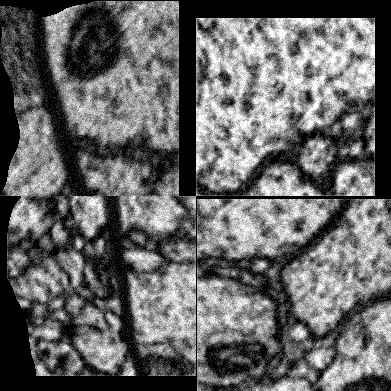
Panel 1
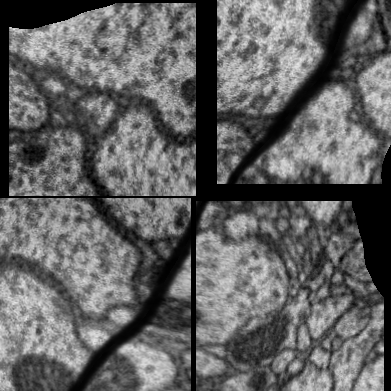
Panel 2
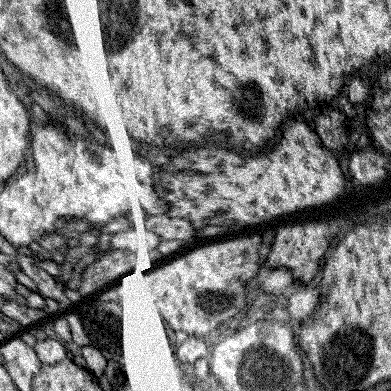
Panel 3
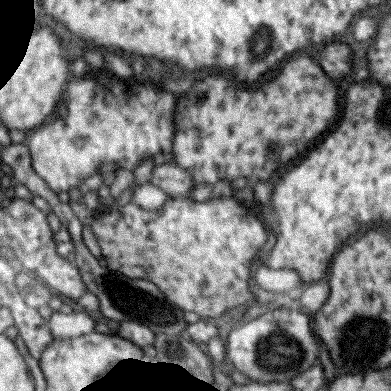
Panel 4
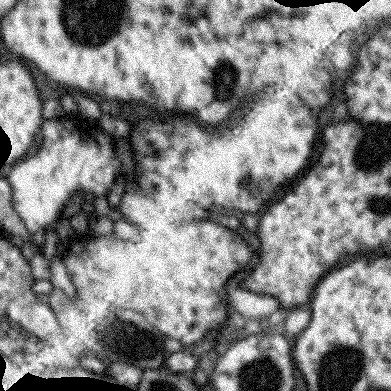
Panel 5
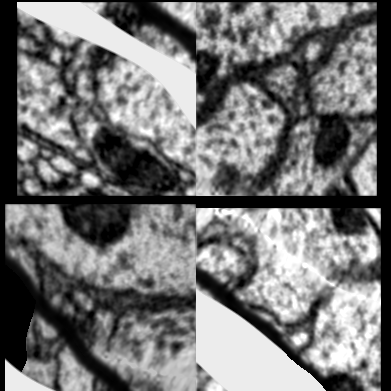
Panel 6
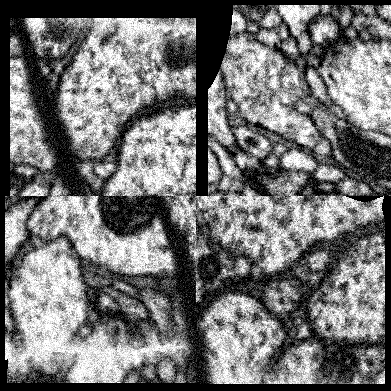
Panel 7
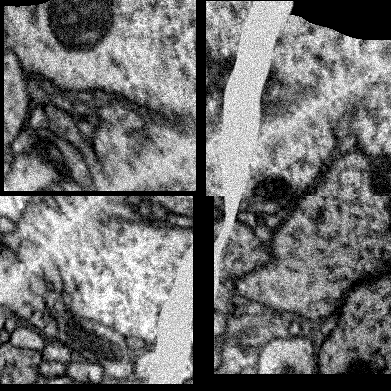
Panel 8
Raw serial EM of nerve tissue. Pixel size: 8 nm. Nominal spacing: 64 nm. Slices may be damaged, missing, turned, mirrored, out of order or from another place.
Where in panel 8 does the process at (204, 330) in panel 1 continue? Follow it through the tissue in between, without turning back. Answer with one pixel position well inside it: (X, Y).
(136, 278)

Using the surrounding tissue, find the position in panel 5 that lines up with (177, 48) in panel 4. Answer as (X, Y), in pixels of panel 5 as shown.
(141, 96)

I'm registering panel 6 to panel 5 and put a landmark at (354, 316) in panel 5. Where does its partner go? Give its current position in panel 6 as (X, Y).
(356, 341)

